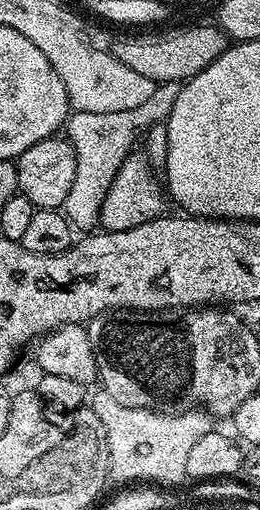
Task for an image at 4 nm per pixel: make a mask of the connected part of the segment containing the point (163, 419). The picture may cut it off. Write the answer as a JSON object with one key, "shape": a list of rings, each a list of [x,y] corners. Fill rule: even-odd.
{"shape":[[[100,392],[90,402],[90,406],[108,423],[112,435],[112,449],[115,455],[115,467],[110,472],[113,479],[124,484],[159,484],[176,486],[186,478],[186,460],[190,456],[190,448],[206,436],[204,426],[188,426],[188,418],[192,418],[192,408],[178,414],[147,410],[146,408],[126,408],[114,400],[114,396]]]}

